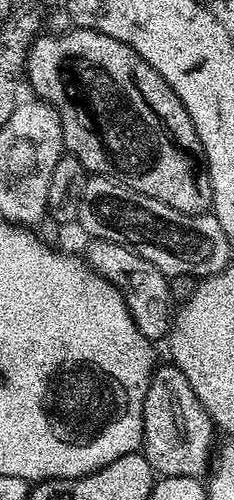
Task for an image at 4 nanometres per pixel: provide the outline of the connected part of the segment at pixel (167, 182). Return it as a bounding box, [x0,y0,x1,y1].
[26,27,212,216]

